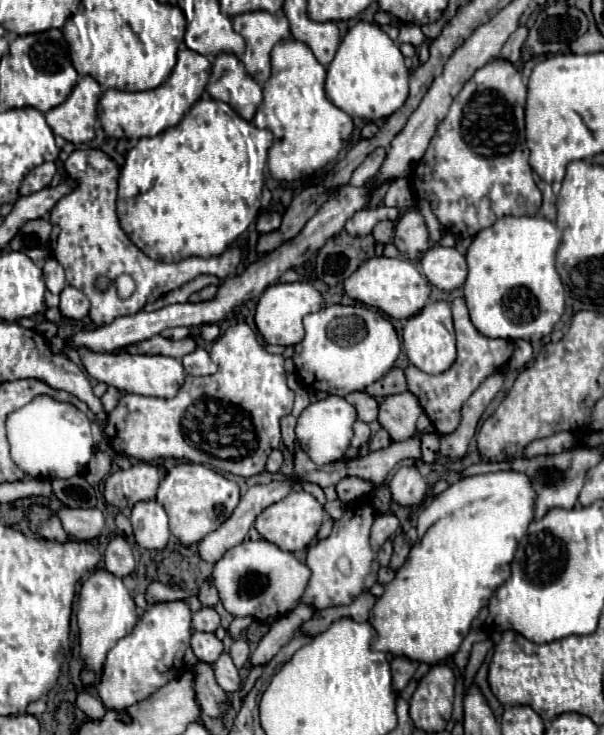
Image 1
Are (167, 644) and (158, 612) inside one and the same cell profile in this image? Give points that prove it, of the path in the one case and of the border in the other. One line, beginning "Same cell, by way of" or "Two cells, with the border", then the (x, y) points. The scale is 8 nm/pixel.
Same cell, by way of (162, 628)

